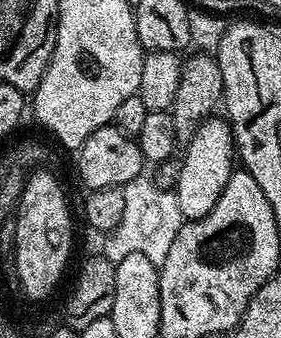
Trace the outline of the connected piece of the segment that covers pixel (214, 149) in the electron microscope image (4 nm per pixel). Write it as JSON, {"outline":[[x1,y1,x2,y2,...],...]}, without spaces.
{"outline":[[207,118,196,130,196,134,185,145,186,161,181,161,178,170,176,193,180,204,180,212,186,222,204,218,212,206,220,198,228,178,236,170,236,149,234,147,234,134,229,123,222,118]]}

